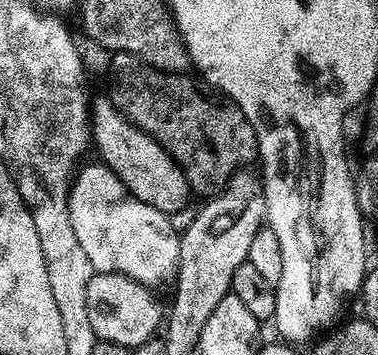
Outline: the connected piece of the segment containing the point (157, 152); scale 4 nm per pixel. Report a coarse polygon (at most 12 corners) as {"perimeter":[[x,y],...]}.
{"perimeter":[[111,103],[95,111],[99,159],[131,196],[189,207],[189,173]]}

